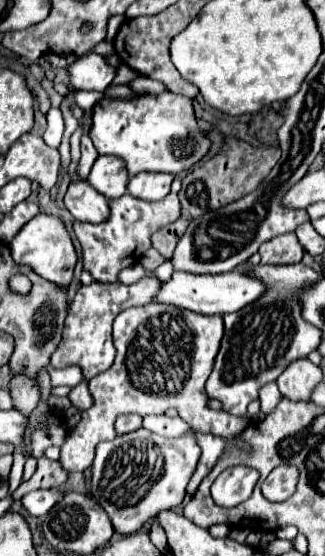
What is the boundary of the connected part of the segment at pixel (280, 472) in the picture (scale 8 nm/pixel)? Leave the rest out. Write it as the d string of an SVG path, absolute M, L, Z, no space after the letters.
M277 466L261 486L263 496L273 502L287 500L296 490L298 477L299 471L295 466Z

